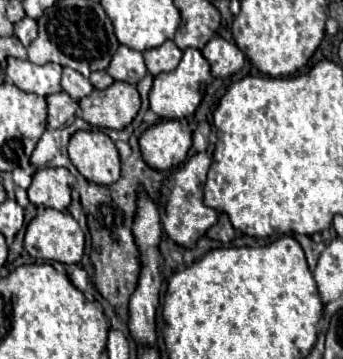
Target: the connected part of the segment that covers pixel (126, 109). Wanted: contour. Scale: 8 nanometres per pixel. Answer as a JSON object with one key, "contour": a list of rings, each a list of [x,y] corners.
{"contour":[[[114,82],[106,90],[94,90],[80,100],[82,118],[96,128],[126,128],[140,110],[140,94],[136,86]]]}

